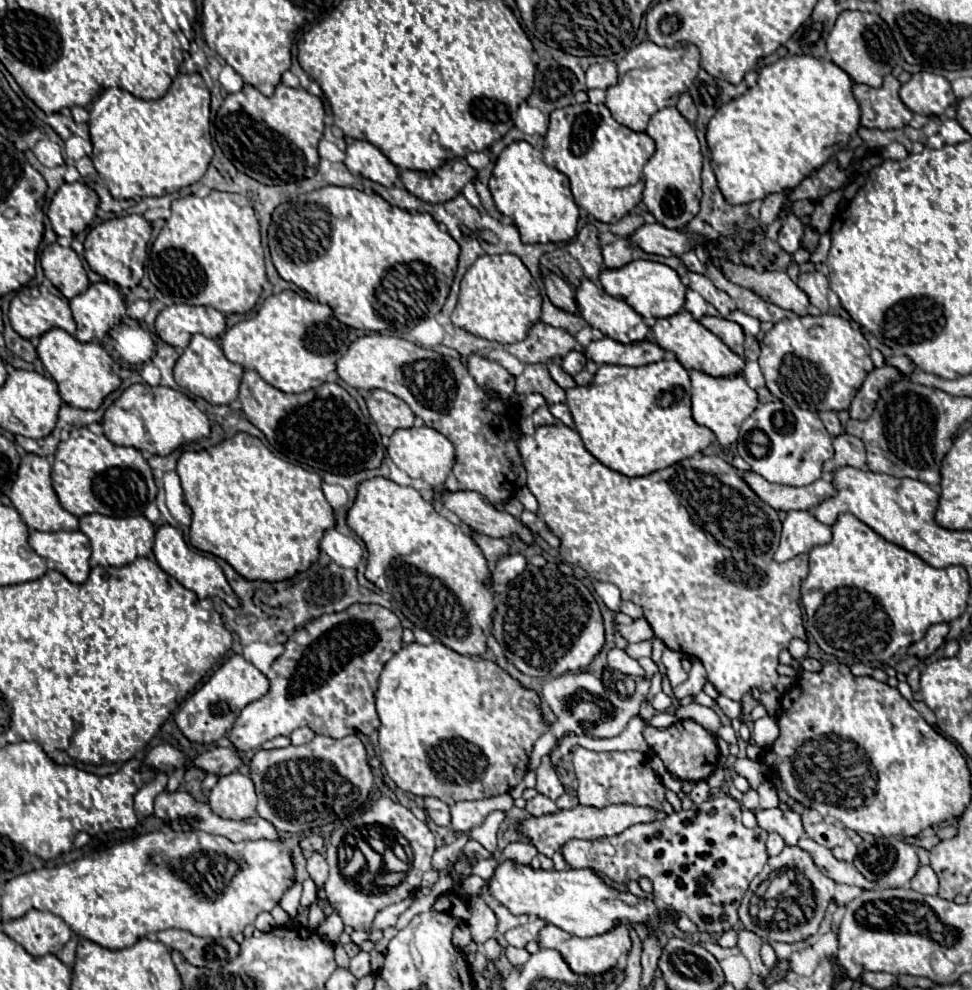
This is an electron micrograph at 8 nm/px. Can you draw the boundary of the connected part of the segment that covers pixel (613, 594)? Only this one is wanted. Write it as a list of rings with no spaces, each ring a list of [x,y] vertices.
[[[592,578],[592,586],[594,586],[596,594],[604,600],[604,604],[606,604],[610,610],[618,612],[618,606],[621,604],[620,590],[618,590],[614,584],[600,582],[600,580],[594,580],[594,578]]]

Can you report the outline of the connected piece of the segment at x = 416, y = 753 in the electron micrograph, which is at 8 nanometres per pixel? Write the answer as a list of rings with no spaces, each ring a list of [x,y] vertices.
[[[440,642],[422,646],[404,644],[400,652],[384,666],[376,710],[380,716],[380,756],[382,766],[398,788],[416,796],[434,796],[454,806],[462,800],[482,800],[508,794],[528,772],[530,752],[536,740],[548,732],[542,720],[540,696],[524,688],[504,668],[486,658],[460,656]]]

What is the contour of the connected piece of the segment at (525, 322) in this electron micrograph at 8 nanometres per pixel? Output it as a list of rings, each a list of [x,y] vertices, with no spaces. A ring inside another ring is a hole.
[[[514,254],[480,256],[464,274],[458,306],[452,312],[452,324],[486,340],[510,344],[526,338],[526,332],[540,318],[540,292],[530,270]]]

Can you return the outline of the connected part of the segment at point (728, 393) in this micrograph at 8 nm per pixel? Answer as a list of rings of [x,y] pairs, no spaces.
[[[690,372],[692,380],[692,416],[700,426],[710,428],[720,446],[730,446],[732,442],[738,440],[738,430],[744,418],[748,418],[756,406],[758,406],[758,396],[756,392],[746,384],[744,376],[732,376],[732,378],[714,378],[704,372]]]

